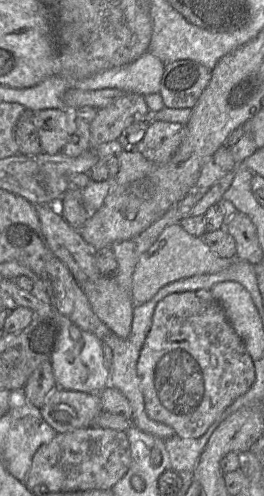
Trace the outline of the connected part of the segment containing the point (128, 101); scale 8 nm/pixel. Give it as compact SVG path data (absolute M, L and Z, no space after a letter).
M134 92L124 93L111 104L98 109L90 122L91 150L96 150L102 143L117 140L125 128L144 118L151 120L144 96Z

